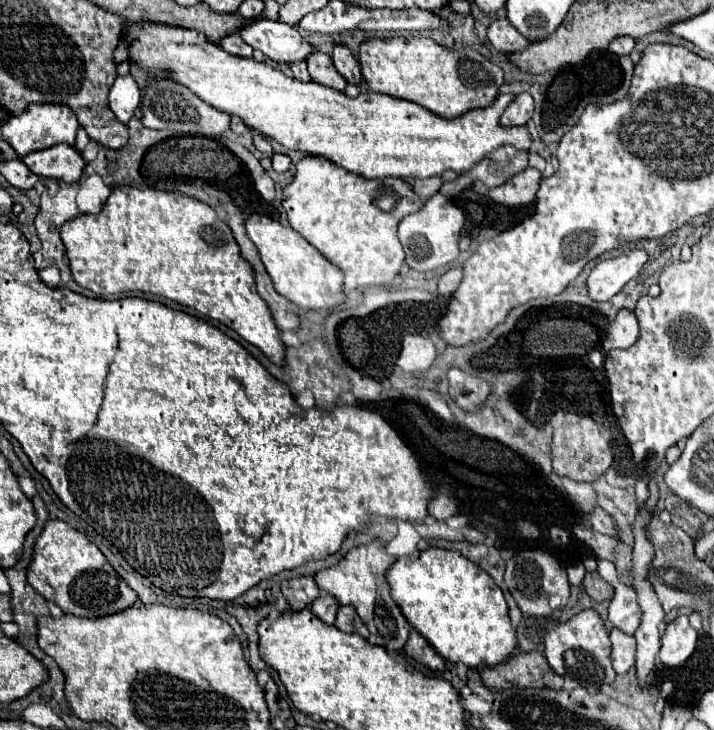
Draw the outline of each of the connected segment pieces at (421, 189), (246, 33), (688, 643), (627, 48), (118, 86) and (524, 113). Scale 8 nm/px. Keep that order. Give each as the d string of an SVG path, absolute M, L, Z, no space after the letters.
M432 177L432 179L426 179L426 181L414 181L414 193L418 193L418 197L422 199L428 199L430 195L434 195L438 189L442 187L442 181L440 177Z
M258 17L236 31L252 49L260 49L276 63L294 63L310 55L310 45L296 27L268 17Z
M676 617L672 623L668 623L664 635L662 635L662 647L660 647L660 661L668 667L682 665L696 649L698 633L690 627L688 617Z
M616 37L610 43L610 51L618 53L618 55L628 55L634 49L634 39L632 37Z
M132 75L126 77L116 77L112 89L110 89L110 109L114 111L116 119L120 123L128 123L140 105L140 89L138 83L134 81Z
M522 93L516 95L516 99L506 107L506 111L500 117L500 123L504 127L512 127L512 125L524 125L534 111L534 99L530 97L530 93Z

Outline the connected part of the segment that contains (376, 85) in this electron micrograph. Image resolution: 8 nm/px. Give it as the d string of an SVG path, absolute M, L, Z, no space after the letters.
M426 37L366 39L360 45L358 61L362 77L372 91L420 103L446 119L460 117L468 109L492 105L502 85L502 69L478 51L470 47L448 49Z

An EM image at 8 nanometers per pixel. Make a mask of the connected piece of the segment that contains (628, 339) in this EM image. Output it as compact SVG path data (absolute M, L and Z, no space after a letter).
M620 309L616 313L616 319L612 321L606 339L602 341L602 347L606 351L610 349L626 349L630 345L634 345L634 341L638 339L638 321L636 315L628 309Z

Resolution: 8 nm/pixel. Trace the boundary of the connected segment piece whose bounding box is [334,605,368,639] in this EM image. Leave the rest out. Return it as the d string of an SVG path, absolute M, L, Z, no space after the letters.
M342 605L338 609L338 617L336 617L334 625L344 633L358 633L364 639L368 639L368 629L362 625L362 621L360 621L360 617L352 605Z

